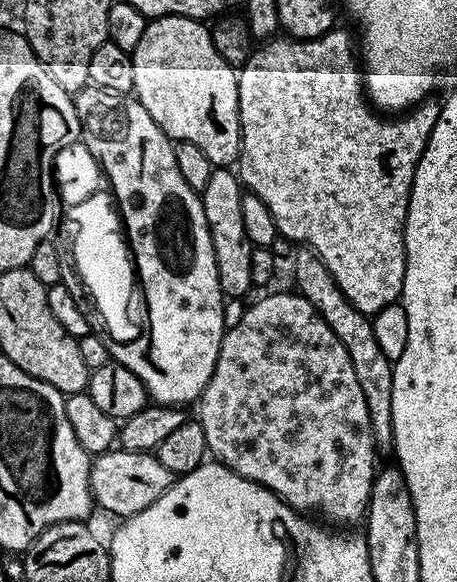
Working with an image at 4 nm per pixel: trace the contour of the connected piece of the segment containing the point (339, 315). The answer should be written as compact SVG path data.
M299 247L294 256L292 272L294 274L295 289L304 296L316 310L320 317L330 326L342 346L346 347L350 360L354 365L358 386L362 389L366 399L367 414L370 415L372 440L379 453L391 453L393 442L393 372L392 361L382 354L378 342L374 339L371 319L360 311L341 292L341 288L334 282L333 276L311 248Z

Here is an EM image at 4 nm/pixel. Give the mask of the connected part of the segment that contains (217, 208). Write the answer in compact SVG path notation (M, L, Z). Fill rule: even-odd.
M228 166L213 167L210 182L206 182L200 201L206 214L206 226L210 230L210 242L214 246L214 258L218 266L218 282L225 297L244 296L250 292L250 254L253 244L246 234L246 225L242 223L242 198L245 189L235 171Z

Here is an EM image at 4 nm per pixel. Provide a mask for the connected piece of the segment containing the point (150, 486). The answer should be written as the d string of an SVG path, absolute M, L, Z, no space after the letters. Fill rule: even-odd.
M102 452L93 459L90 470L90 490L95 507L113 512L116 518L127 518L146 510L146 506L158 502L173 483L173 472L166 470L152 452Z

